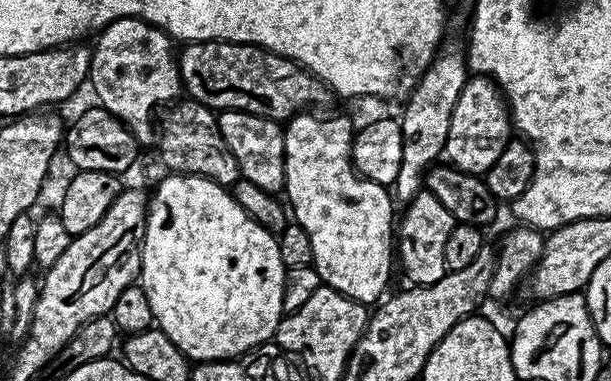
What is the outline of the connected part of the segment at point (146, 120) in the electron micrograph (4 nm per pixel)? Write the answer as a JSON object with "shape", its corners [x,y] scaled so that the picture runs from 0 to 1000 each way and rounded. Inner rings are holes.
{"shape":[[[227,47],[183,52],[167,71],[159,100],[160,113],[152,113],[147,134],[144,207],[146,234],[154,234],[160,255],[159,276],[196,312],[219,349],[227,386],[250,386],[255,302],[267,283],[290,270],[301,236],[286,113],[267,79]]]}

